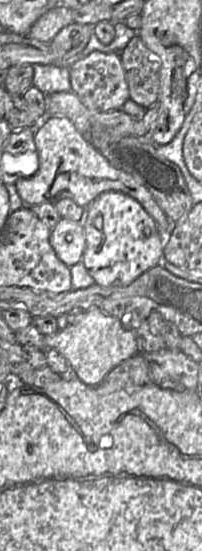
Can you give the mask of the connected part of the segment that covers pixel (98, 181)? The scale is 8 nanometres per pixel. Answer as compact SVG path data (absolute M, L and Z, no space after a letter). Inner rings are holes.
M46 116L34 130L34 142L38 152L39 168L33 176L19 179L16 182L18 194L25 203L25 206L34 206L43 203L52 203L55 205L59 200L69 198L77 205L88 208L93 201L104 192L121 192L134 198L143 206L146 212L155 220L164 241L170 236L173 222L159 207L147 188L140 184L132 175L113 167L109 161L82 136L68 118Z

